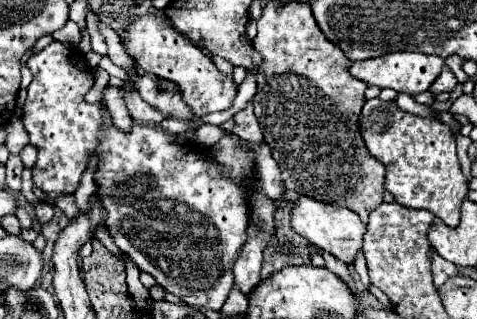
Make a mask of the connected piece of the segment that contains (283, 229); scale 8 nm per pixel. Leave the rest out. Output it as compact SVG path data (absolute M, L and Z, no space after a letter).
M292 192L288 202L276 210L276 238L270 240L264 252L262 262L262 278L282 270L284 266L292 264L310 264L310 252L308 252L308 240L298 236L290 228L290 206L296 194Z

